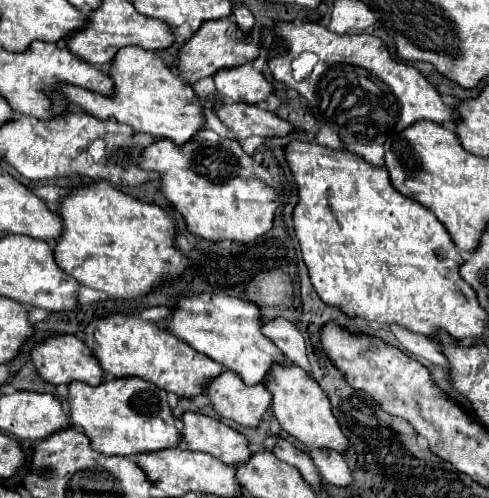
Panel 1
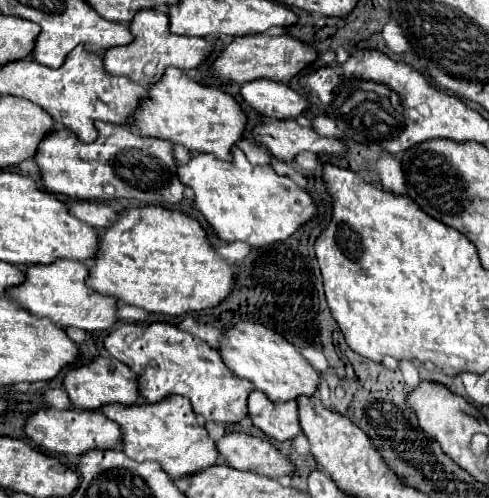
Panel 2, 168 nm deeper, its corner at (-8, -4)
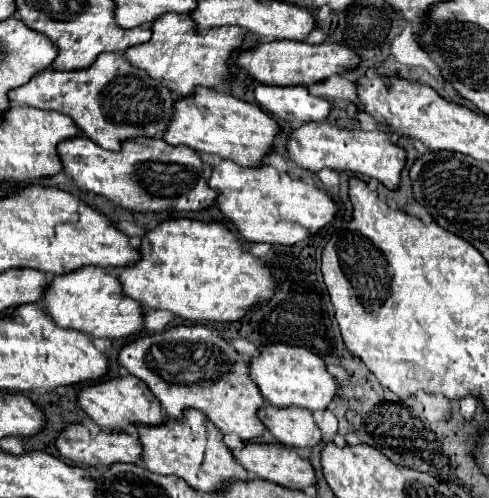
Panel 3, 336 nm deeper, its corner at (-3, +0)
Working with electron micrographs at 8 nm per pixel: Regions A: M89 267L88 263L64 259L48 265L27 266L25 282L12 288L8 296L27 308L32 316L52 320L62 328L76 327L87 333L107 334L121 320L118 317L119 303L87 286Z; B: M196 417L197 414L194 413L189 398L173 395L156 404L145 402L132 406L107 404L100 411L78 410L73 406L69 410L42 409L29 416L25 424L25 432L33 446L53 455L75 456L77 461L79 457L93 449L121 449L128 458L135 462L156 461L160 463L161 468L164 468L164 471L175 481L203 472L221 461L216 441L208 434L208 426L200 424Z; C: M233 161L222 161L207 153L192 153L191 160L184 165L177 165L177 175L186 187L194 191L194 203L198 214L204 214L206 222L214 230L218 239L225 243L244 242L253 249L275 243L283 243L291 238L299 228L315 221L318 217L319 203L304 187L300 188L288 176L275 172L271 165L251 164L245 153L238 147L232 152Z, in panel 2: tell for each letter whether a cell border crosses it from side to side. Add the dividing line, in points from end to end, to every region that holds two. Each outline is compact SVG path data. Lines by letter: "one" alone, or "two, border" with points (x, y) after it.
A: one
B: two, border (98, 411), (112, 419), (119, 426), (122, 437), (121, 448)
C: one

